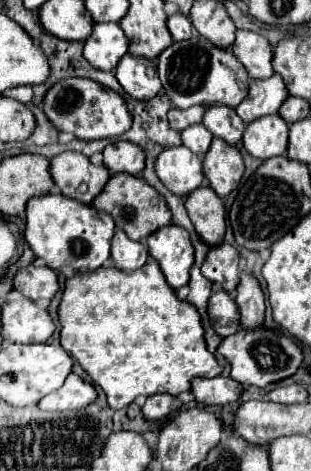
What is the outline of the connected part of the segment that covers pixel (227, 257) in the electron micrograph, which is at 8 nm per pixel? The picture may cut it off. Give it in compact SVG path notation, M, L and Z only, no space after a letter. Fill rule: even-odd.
M228 243L212 247L202 265L202 275L206 279L210 279L212 283L220 283L228 293L234 293L236 285L240 281L238 251Z

